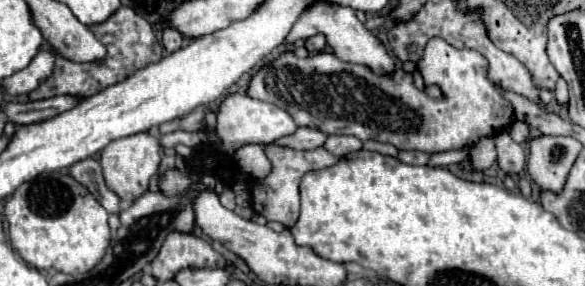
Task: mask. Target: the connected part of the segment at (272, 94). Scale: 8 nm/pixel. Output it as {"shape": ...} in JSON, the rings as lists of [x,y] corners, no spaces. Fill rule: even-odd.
{"shape":[[[435,37],[435,41],[429,41],[425,47],[425,55],[419,61],[419,69],[423,73],[425,85],[437,85],[439,89],[443,89],[441,99],[431,99],[425,91],[413,85],[413,77],[407,75],[401,67],[393,73],[377,75],[365,65],[339,61],[333,53],[317,53],[299,59],[291,51],[287,51],[271,65],[261,67],[255,73],[249,83],[249,97],[275,103],[277,107],[291,113],[299,127],[321,129],[327,135],[355,135],[361,141],[375,139],[381,143],[391,143],[397,149],[413,149],[429,155],[463,147],[471,149],[479,139],[495,137],[513,123],[511,103],[505,101],[499,89],[487,79],[487,73],[483,71],[483,61],[485,57],[473,49],[455,49],[439,37]]]}

